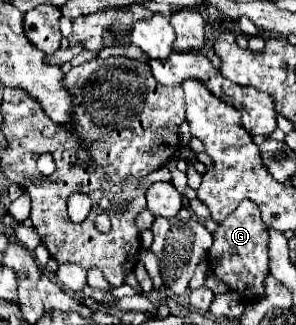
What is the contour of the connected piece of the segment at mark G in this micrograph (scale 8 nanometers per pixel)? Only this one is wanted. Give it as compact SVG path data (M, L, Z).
M242 200L236 212L228 216L218 230L214 232L214 244L208 254L208 262L214 274L224 280L234 292L242 294L248 300L256 300L264 292L264 278L268 270L268 230L260 216L260 210L252 200Z

